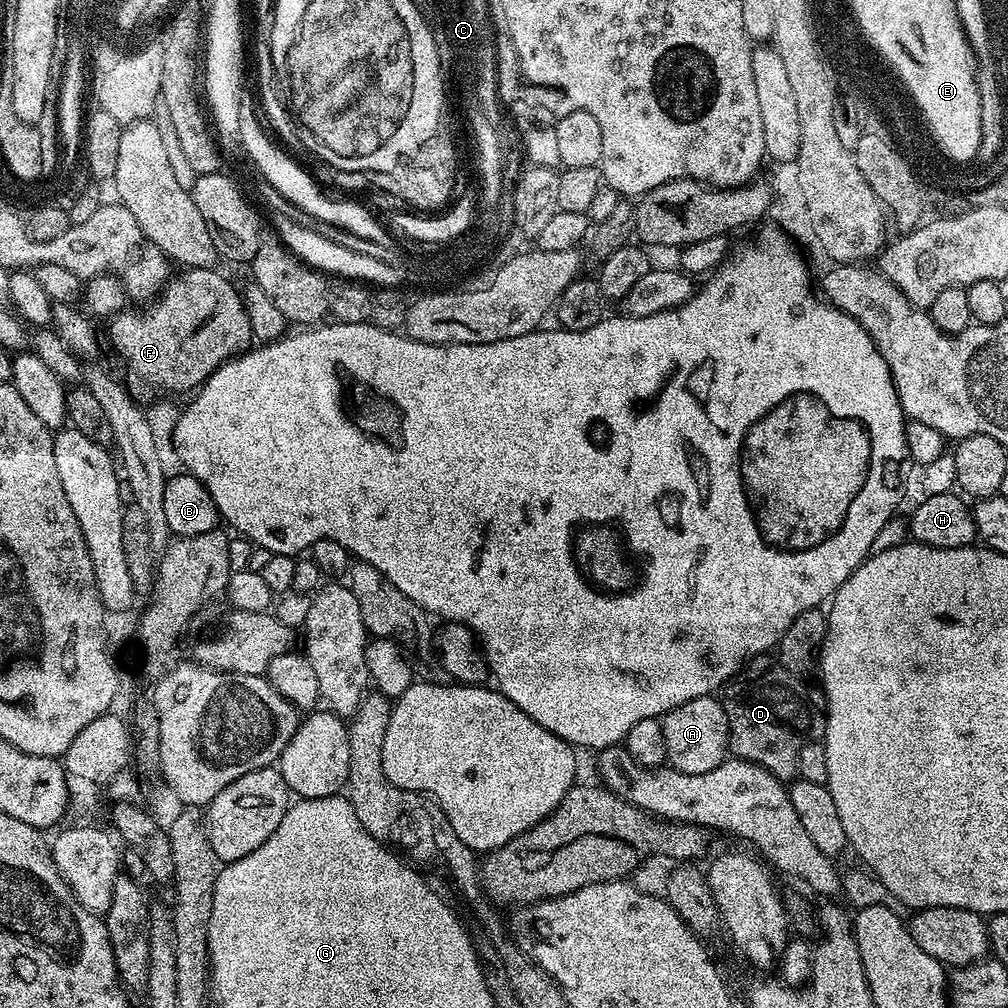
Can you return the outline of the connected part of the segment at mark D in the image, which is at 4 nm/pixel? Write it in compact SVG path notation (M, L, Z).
M765 654L748 661L722 689L722 703L728 719L728 746L731 755L738 760L749 760L774 774L781 782L788 782L797 775L798 754L802 746L813 739L812 731L817 731L816 708L804 697L804 688L793 673L780 665L779 659Z

